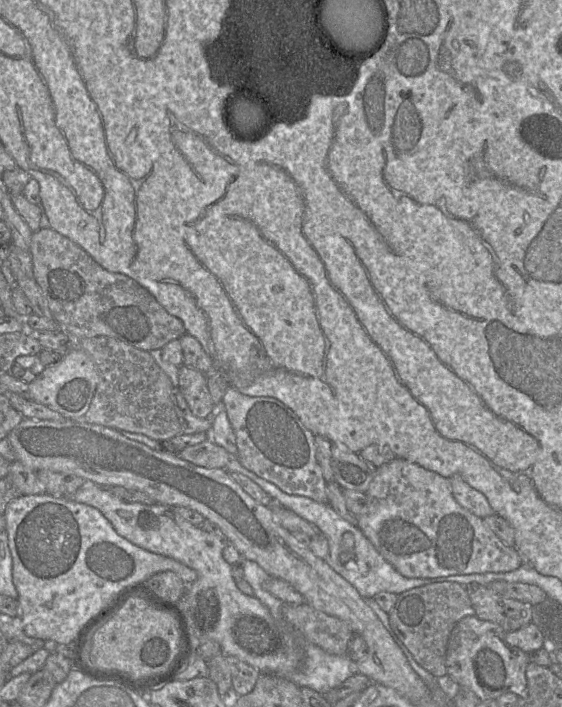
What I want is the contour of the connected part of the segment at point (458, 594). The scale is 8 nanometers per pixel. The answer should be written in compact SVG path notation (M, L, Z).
M436 582L400 593L389 615L391 628L415 661L436 678L446 675L446 652L451 632L466 616L475 615L465 586L456 582Z

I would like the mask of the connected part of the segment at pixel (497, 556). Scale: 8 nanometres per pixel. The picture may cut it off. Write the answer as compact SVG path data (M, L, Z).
M394 459L376 469L365 492L366 511L357 517L357 527L377 551L407 578L437 578L473 573L509 572L523 561L514 546L505 545L484 520L463 508L453 497L449 479L404 459Z

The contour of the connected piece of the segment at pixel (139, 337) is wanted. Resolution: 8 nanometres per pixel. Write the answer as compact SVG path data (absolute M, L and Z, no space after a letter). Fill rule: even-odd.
M47 227L34 231L29 252L32 257L34 278L52 317L59 324L60 331L67 333L73 341L108 336L138 349L151 351L162 349L168 342L179 339L186 333L183 322L169 314L145 287L125 274L106 270L84 249L56 230Z

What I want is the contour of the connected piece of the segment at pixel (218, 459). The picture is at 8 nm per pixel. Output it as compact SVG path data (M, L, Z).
M211 439L185 447L177 455L181 459L206 468L225 468L232 457L237 457Z

